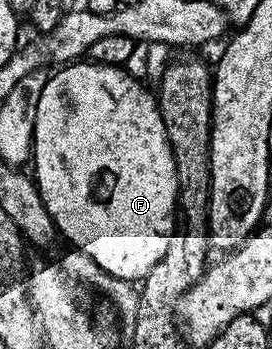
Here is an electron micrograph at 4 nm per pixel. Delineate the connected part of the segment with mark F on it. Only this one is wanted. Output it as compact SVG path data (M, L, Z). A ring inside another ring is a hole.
M74 62L61 67L50 75L47 86L39 94L39 106L35 114L33 127L33 146L31 149L31 169L35 183L43 202L47 206L47 214L51 214L58 233L70 240L72 247L78 252L87 254L104 272L114 280L126 282L144 281L145 275L154 268L167 254L167 246L175 231L175 213L177 211L177 175L175 174L175 158L171 154L171 146L167 142L167 134L163 126L161 112L152 91L149 92L137 80L132 80L120 67L94 62Z

